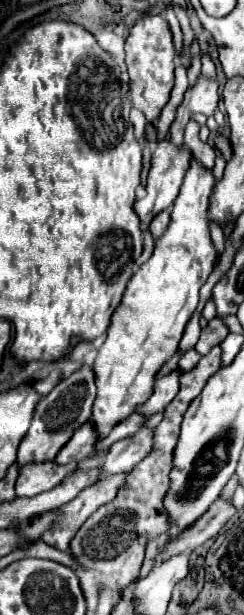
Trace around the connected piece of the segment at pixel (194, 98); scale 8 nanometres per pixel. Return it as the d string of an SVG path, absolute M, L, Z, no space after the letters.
M204 77L198 79L194 87L190 87L184 95L182 103L177 108L174 123L172 123L172 143L178 148L184 147L184 127L194 113L204 113L212 117L218 109L218 81L208 81Z

